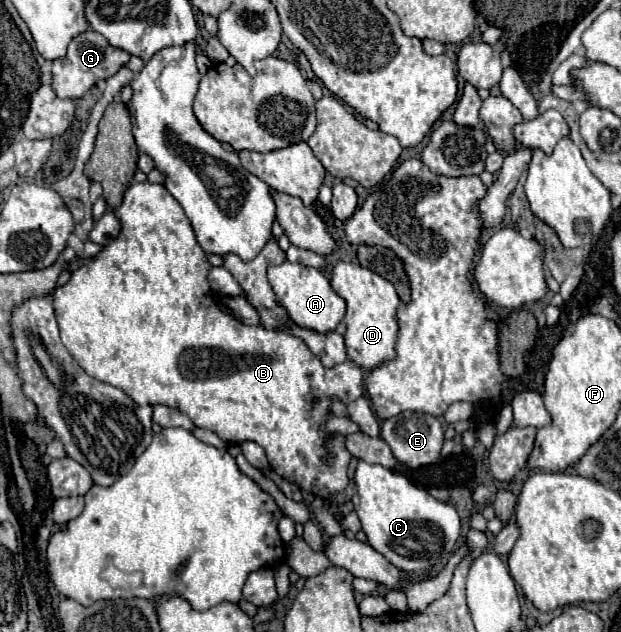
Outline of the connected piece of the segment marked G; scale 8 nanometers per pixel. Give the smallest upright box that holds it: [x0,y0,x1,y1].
[52,29,130,99]

